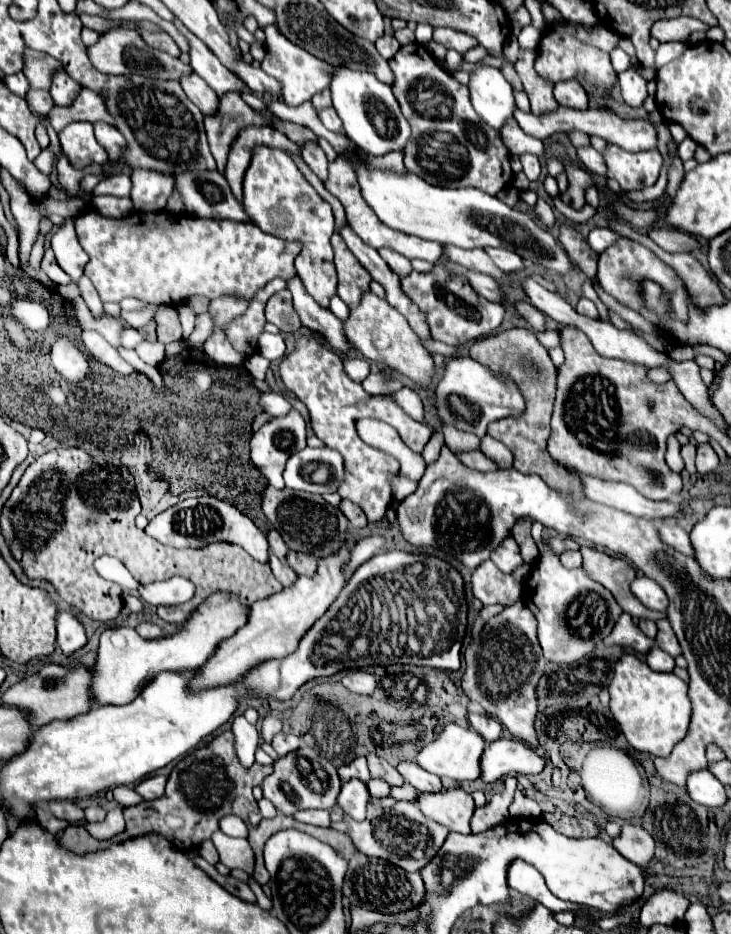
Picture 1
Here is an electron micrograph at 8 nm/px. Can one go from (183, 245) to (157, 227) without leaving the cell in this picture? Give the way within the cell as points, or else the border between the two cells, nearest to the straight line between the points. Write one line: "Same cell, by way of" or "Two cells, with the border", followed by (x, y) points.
Same cell, by way of (170, 232)

